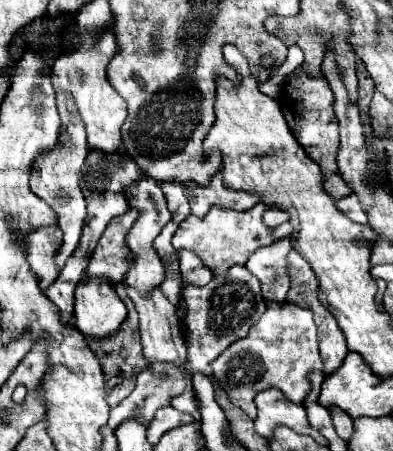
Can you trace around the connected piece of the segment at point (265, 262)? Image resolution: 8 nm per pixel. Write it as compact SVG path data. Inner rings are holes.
M280 238L270 246L256 250L246 262L246 268L260 280L262 296L266 300L274 300L274 302L286 300L286 292L290 288L286 256L290 250L292 250L291 238Z

